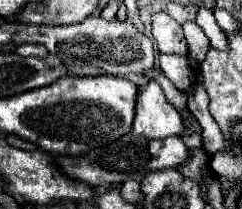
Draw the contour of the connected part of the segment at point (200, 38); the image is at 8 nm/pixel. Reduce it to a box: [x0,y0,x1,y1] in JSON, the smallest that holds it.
[183,21,209,65]

